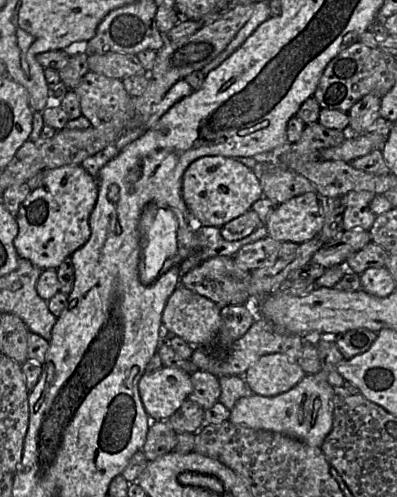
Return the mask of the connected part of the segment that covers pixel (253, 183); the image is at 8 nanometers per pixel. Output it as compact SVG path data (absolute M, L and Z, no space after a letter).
M202 156L189 164L182 177L182 197L197 225L221 227L250 210L253 203L262 196L263 190L256 173L232 157Z

